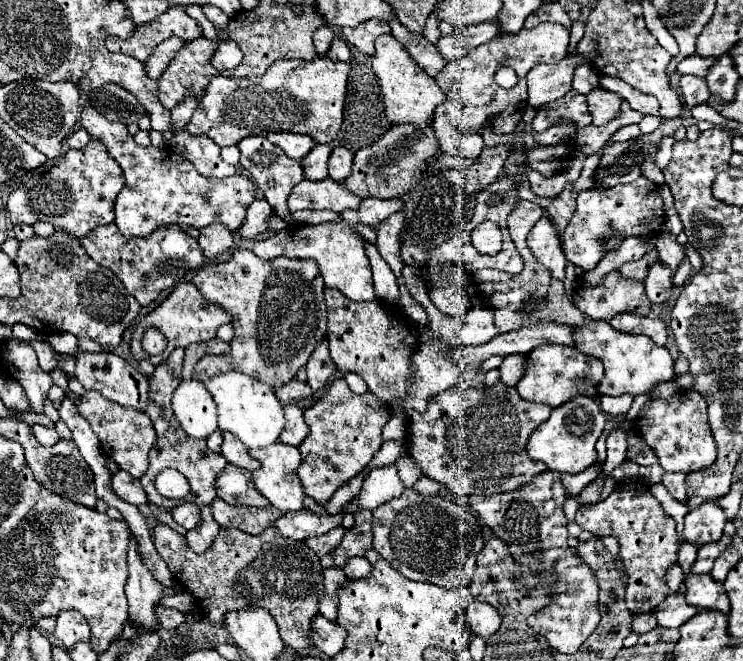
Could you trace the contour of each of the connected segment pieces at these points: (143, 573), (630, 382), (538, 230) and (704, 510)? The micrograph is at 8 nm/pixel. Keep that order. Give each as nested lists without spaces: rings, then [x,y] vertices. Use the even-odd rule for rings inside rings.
[[[130,538],[128,548],[128,570],[130,578],[126,584],[126,596],[130,606],[130,620],[138,626],[152,628],[156,624],[154,606],[162,594],[174,594],[172,588],[164,588],[160,582],[152,578],[148,568],[142,564],[142,558],[136,550],[136,542]]]
[[[586,318],[582,326],[574,326],[572,330],[574,346],[586,354],[602,360],[604,364],[604,378],[598,384],[600,396],[638,396],[644,392],[652,392],[660,382],[674,378],[674,360],[666,348],[656,346],[648,336],[634,336],[618,332],[606,320],[592,320]]]
[[[542,216],[536,226],[528,234],[528,246],[532,248],[534,256],[540,264],[544,264],[554,278],[564,280],[564,266],[566,256],[560,248],[560,236],[556,226],[552,226],[552,220],[548,216]]]
[[[716,500],[704,502],[698,510],[690,510],[684,518],[684,540],[696,544],[698,548],[704,544],[712,544],[720,540],[726,524],[726,516],[722,508],[716,506]]]

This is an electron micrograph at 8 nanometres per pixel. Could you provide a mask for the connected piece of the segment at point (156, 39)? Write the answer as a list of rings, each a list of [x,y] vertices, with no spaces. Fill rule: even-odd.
[[[172,6],[168,12],[164,12],[156,20],[152,20],[144,26],[138,26],[134,30],[134,36],[130,36],[128,40],[122,40],[116,36],[108,38],[106,48],[110,52],[126,54],[126,56],[132,56],[132,58],[144,62],[160,42],[164,42],[166,38],[172,38],[172,36],[176,36],[184,42],[192,42],[202,36],[202,26],[196,20],[192,20],[184,12],[184,8]]]

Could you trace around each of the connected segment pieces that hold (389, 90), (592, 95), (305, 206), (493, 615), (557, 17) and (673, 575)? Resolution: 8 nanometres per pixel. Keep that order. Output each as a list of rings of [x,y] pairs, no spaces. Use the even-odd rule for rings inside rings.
[[[384,34],[376,38],[376,52],[372,56],[372,70],[378,78],[380,94],[382,94],[382,104],[384,104],[384,114],[390,122],[390,126],[396,124],[414,124],[416,128],[424,130],[430,126],[434,110],[438,104],[444,102],[444,94],[438,88],[438,84],[410,58],[408,50],[392,36]]]
[[[594,88],[586,94],[586,100],[588,100],[588,108],[590,108],[590,114],[594,118],[594,126],[604,126],[608,124],[612,118],[618,116],[620,112],[620,102],[622,98],[614,92],[608,92],[604,88]]]
[[[326,178],[320,182],[302,180],[288,196],[288,210],[290,212],[296,212],[296,210],[342,212],[346,208],[358,208],[360,202],[362,202],[362,198],[344,190],[342,184],[338,184],[332,178]]]
[[[476,600],[468,606],[468,624],[476,636],[490,638],[494,632],[498,632],[500,622],[500,612],[496,612],[496,608],[492,608],[490,604]]]
[[[544,2],[536,14],[530,14],[526,18],[526,28],[532,28],[532,26],[538,26],[542,22],[556,22],[556,24],[562,24],[564,28],[572,28],[572,20],[570,16],[564,12],[564,8],[560,8],[558,2]]]
[[[676,564],[676,566],[674,566],[674,570],[670,570],[670,572],[668,572],[668,586],[670,586],[670,590],[672,590],[672,592],[676,592],[676,590],[680,588],[682,580],[684,580],[684,572],[682,572],[682,568]]]

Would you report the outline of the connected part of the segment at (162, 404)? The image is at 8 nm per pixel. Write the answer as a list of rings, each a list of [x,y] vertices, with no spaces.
[[[176,348],[168,360],[164,360],[162,364],[156,366],[154,374],[148,378],[148,386],[150,386],[150,398],[146,404],[146,414],[150,416],[154,430],[156,430],[156,448],[152,450],[152,470],[164,470],[164,468],[176,468],[180,474],[186,476],[188,484],[190,484],[190,494],[178,502],[192,502],[198,506],[210,504],[216,498],[216,490],[214,490],[214,482],[218,472],[224,470],[226,466],[226,458],[222,454],[216,454],[212,450],[208,450],[206,440],[194,440],[190,436],[184,434],[184,430],[180,428],[180,424],[176,422],[172,408],[170,408],[170,398],[174,388],[180,384],[180,372],[182,372],[182,360],[184,360],[184,348]]]

